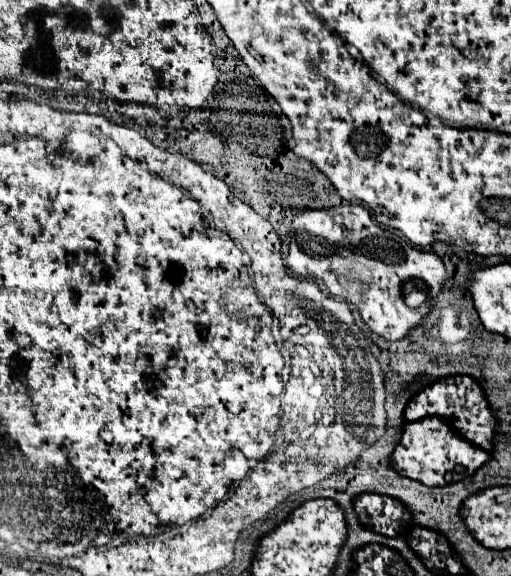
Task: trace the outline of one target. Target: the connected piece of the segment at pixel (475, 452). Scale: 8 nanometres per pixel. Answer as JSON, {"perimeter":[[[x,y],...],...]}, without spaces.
{"perimeter":[[[425,417],[421,421],[405,423],[399,445],[389,457],[389,465],[403,477],[415,479],[427,487],[443,487],[451,481],[461,481],[467,475],[473,475],[483,463],[487,463],[491,455],[481,447],[473,447],[465,439],[461,439],[443,419]]]}

